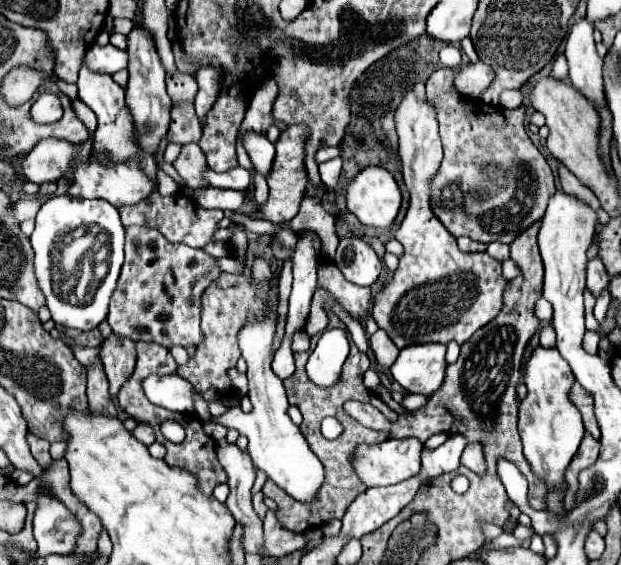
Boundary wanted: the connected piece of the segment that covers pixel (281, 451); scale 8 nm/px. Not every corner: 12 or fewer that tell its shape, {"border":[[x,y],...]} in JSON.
{"border":[[278,290],[248,316],[238,346],[252,412],[216,418],[248,438],[272,482],[312,502],[324,466],[288,416],[272,372]]}

